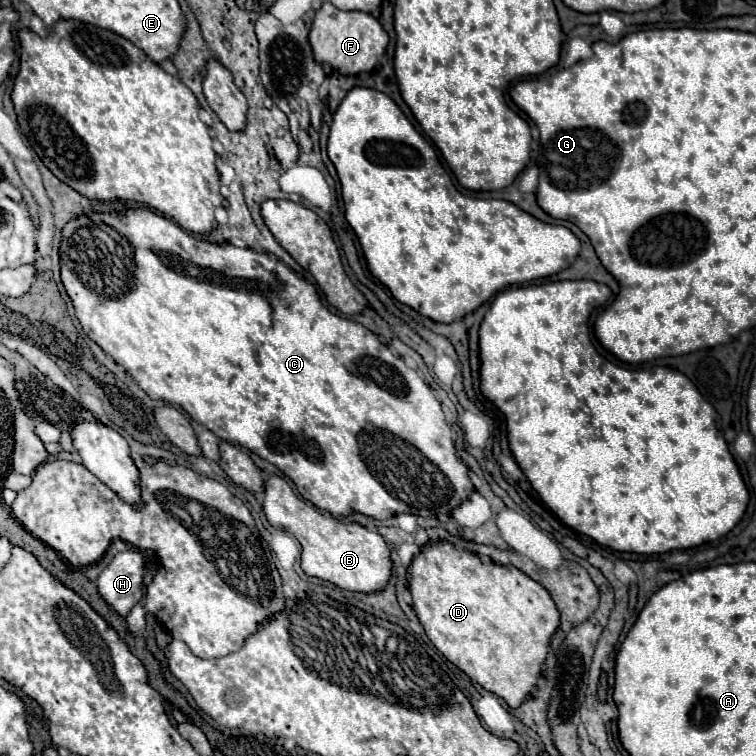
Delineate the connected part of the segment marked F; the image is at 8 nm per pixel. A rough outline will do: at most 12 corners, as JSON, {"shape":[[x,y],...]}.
{"shape":[[325,1],[309,43],[341,75],[373,71],[389,37],[375,17]]}

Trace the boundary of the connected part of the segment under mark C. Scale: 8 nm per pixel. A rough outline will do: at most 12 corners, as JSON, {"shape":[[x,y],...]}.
{"shape":[[65,225],[83,331],[333,515],[467,499],[441,403],[267,253]]}

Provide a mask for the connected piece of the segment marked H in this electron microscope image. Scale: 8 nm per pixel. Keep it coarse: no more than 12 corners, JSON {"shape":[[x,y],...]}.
{"shape":[[117,553],[97,591],[127,617],[143,597],[143,553]]}

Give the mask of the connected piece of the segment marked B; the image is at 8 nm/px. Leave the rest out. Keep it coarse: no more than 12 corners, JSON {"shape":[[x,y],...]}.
{"shape":[[265,479],[267,521],[299,539],[301,569],[349,591],[391,575],[377,531]]}

